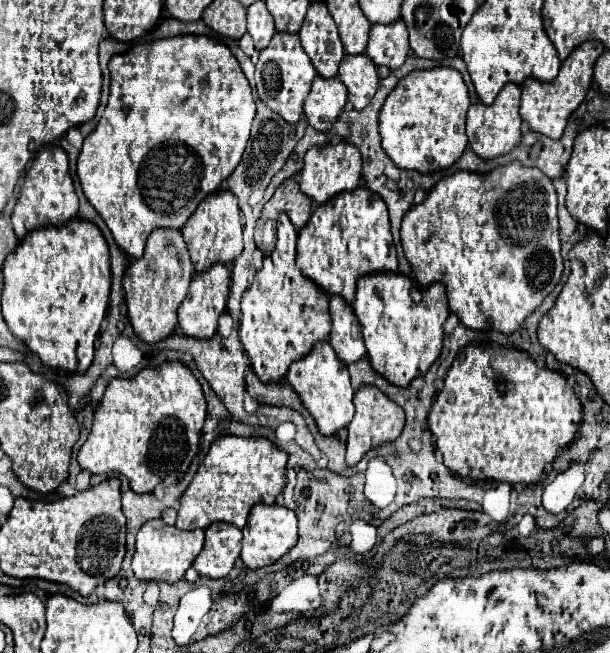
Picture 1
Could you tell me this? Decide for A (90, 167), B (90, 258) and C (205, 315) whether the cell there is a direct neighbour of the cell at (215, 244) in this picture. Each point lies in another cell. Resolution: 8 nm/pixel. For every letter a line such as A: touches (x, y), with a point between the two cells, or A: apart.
A: touches (198, 206)
B: apart
C: touches (212, 264)

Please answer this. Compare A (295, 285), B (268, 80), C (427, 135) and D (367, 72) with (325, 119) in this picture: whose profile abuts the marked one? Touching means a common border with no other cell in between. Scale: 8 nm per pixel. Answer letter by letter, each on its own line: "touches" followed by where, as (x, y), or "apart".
A: apart
B: touches (307, 95)
C: apart
D: touches (346, 89)

